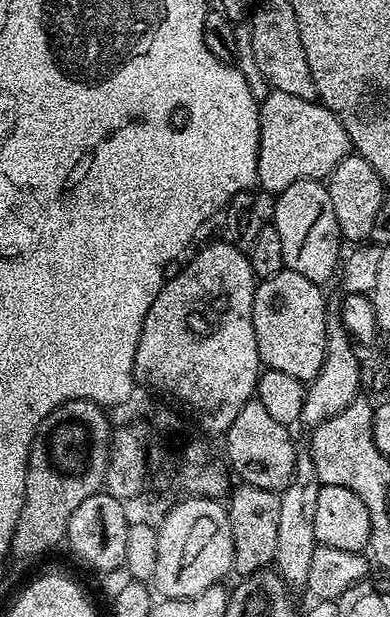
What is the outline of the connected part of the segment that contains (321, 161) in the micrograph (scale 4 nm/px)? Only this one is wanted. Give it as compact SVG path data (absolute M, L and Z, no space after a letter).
M285 91L268 94L259 106L258 188L278 195L298 181L330 177L337 163L353 149L345 127L318 100L297 99L297 95L285 95Z

